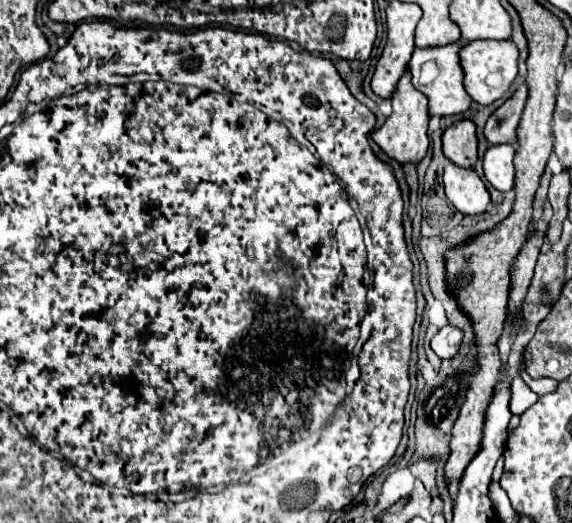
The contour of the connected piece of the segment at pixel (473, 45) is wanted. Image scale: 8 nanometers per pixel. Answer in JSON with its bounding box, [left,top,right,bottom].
[459,39,519,105]

